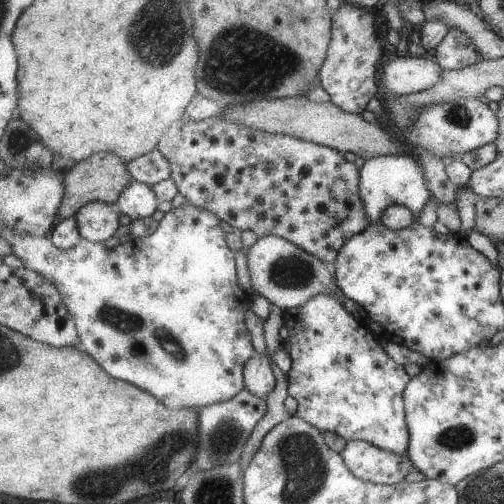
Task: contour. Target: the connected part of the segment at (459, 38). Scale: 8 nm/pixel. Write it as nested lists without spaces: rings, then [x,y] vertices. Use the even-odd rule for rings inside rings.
[[[454,26],[437,48],[437,60],[444,70],[461,70],[483,61],[477,44]]]

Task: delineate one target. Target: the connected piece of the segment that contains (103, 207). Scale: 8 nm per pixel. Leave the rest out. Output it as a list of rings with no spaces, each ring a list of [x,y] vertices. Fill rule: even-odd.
[[[89,202],[76,215],[82,239],[93,243],[109,240],[119,230],[119,214],[107,202]]]

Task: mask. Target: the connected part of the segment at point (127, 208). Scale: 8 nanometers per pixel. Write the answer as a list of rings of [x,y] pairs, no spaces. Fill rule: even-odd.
[[[135,180],[127,186],[127,190],[120,196],[117,204],[119,212],[129,216],[133,222],[153,216],[159,208],[154,188]]]

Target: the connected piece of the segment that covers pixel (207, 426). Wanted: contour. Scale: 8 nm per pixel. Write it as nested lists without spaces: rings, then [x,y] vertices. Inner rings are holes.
[[[246,387],[239,392],[233,399],[216,403],[210,407],[200,410],[199,416],[199,443],[198,452],[195,452],[195,460],[189,464],[187,476],[190,479],[190,472],[203,472],[221,464],[231,464],[237,462],[255,428],[255,424],[265,416],[267,412],[267,400],[263,396],[255,396],[255,392],[251,392]]]

